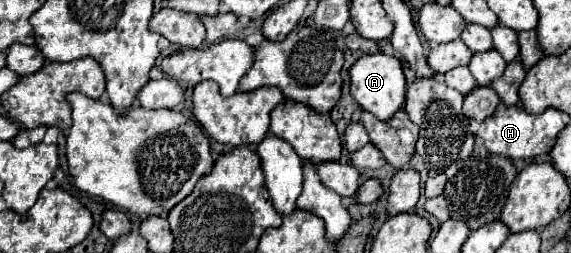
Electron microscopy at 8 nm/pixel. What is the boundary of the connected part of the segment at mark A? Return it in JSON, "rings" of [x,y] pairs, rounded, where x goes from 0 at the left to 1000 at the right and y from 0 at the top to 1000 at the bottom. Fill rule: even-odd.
{"rings":[[[665,202],[651,217],[634,217],[616,249],[609,296],[613,296],[613,375],[627,399],[634,431],[648,439],[655,462],[676,478],[680,462],[687,462],[687,447],[694,447],[704,423],[711,375],[711,320],[701,233],[673,217]]]}

